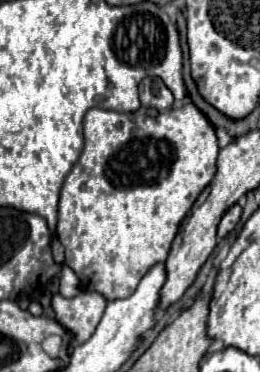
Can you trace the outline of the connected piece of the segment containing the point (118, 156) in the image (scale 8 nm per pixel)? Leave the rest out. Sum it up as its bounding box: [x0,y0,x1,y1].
[58,103,218,301]

